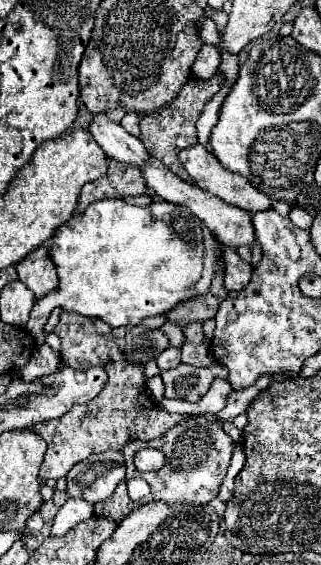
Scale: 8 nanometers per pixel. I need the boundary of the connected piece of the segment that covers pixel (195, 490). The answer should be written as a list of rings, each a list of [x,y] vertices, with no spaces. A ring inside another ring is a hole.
[[[197,415],[195,419],[187,419],[187,423],[179,423],[179,427],[173,427],[171,431],[167,431],[163,437],[159,439],[151,439],[151,441],[141,441],[141,439],[131,439],[127,441],[127,445],[121,449],[123,457],[125,457],[125,467],[127,467],[127,475],[125,481],[121,481],[115,489],[115,493],[109,499],[103,499],[99,503],[95,503],[95,517],[105,517],[105,519],[113,519],[119,524],[123,517],[127,517],[131,511],[153,503],[153,501],[163,501],[163,503],[185,503],[185,505],[207,505],[211,499],[217,497],[221,481],[225,479],[229,461],[231,461],[231,453],[233,453],[233,441],[231,437],[223,431],[223,425],[215,419],[215,415]],[[143,447],[151,447],[151,449],[159,449],[165,455],[165,467],[161,467],[159,471],[149,471],[149,473],[141,473],[135,469],[133,465],[133,455],[143,449]],[[133,477],[141,477],[151,485],[151,493],[139,501],[131,501],[127,495],[127,481]]]

